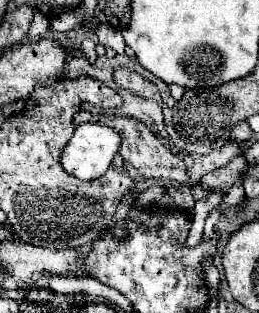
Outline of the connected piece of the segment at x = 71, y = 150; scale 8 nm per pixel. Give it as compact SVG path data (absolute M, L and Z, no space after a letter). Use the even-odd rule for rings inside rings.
M83 123L75 129L59 161L65 173L81 181L91 181L109 169L119 145L121 135L115 129L97 123Z

